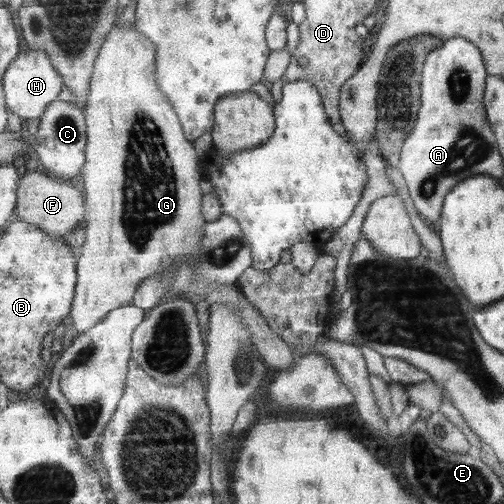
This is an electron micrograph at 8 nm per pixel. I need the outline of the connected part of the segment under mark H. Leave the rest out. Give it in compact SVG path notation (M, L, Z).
M29 49L27 52L22 52L4 74L8 108L21 119L40 119L48 106L59 98L64 86L66 86L64 77L57 72L48 53L44 50Z

